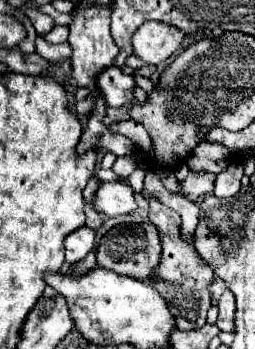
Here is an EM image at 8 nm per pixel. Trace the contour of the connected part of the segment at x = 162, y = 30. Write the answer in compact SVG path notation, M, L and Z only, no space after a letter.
M146 21L132 37L134 55L146 65L160 65L180 47L184 33L160 21Z

